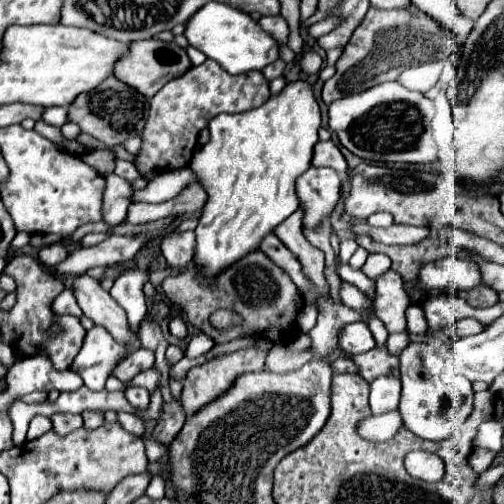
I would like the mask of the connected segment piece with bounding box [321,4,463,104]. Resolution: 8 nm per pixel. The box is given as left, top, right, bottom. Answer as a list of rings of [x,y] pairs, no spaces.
[[[411,4],[409,8],[393,10],[381,10],[371,6],[361,26],[355,28],[347,48],[343,50],[343,56],[337,62],[337,74],[325,82],[321,92],[323,102],[331,104],[351,92],[361,92],[375,84],[397,80],[397,76],[407,66],[419,66],[433,60],[447,60],[453,52],[457,52],[463,46],[463,40],[451,32],[445,32],[449,30],[445,30],[425,12],[421,12],[415,4]]]

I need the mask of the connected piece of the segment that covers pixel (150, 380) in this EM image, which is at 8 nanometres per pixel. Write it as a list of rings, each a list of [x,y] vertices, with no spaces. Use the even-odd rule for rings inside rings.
[[[147,370],[147,372],[141,372],[141,374],[137,374],[133,380],[129,380],[127,384],[125,384],[125,388],[129,388],[129,386],[143,386],[143,388],[147,388],[149,392],[153,392],[157,386],[159,386],[159,374],[157,374],[157,370]]]

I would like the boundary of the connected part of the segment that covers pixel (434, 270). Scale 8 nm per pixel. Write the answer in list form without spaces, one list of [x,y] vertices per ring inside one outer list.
[[[447,256],[437,262],[429,262],[419,272],[419,284],[427,290],[435,288],[459,288],[471,290],[483,282],[479,266],[473,260],[459,260],[459,256]]]

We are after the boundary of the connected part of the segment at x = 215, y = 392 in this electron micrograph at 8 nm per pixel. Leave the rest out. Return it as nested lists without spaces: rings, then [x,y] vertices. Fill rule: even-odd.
[[[255,346],[251,348],[245,348],[245,350],[239,350],[239,352],[233,352],[233,354],[227,354],[227,356],[219,356],[219,358],[213,358],[211,362],[199,366],[199,368],[193,368],[185,382],[183,382],[183,394],[181,394],[181,404],[183,404],[183,410],[185,410],[185,416],[193,416],[197,414],[201,408],[205,408],[207,404],[211,404],[213,400],[217,400],[219,396],[223,396],[231,386],[233,382],[245,374],[245,372],[259,372],[265,368],[265,350],[257,350]]]

